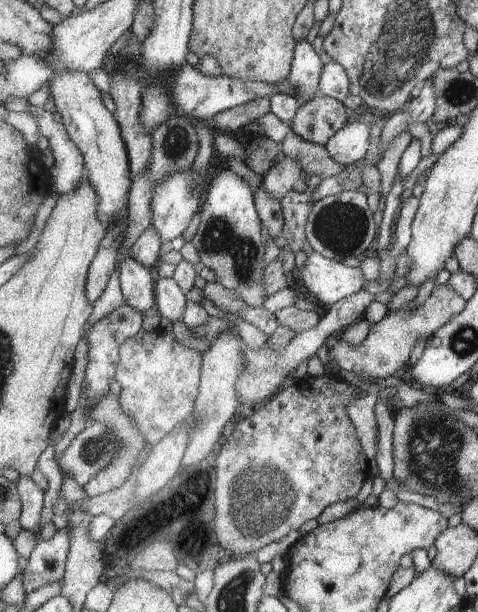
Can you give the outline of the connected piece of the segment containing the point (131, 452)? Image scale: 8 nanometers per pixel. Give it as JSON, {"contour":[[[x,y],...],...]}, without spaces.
{"contour":[[[113,392],[103,396],[103,400],[99,400],[99,404],[95,404],[95,408],[91,408],[92,422],[103,422],[107,424],[107,428],[111,428],[111,432],[117,436],[117,440],[121,442],[119,444],[119,452],[115,456],[115,460],[111,462],[111,466],[107,466],[103,472],[99,472],[99,476],[95,476],[95,480],[91,480],[90,483],[84,484],[86,493],[95,498],[101,496],[110,490],[115,490],[119,486],[123,486],[127,480],[131,478],[133,470],[139,465],[139,460],[143,450],[147,448],[146,436],[143,436],[143,432],[139,430],[139,425],[135,422],[135,418],[131,418],[129,414],[123,410],[123,405],[119,402],[119,397],[115,396]]]}

